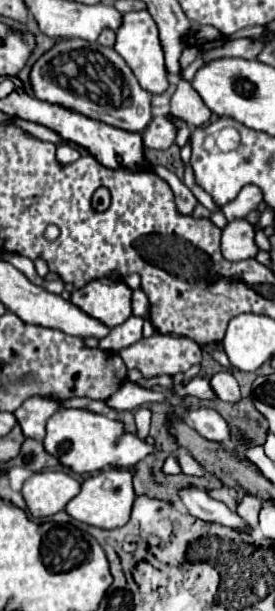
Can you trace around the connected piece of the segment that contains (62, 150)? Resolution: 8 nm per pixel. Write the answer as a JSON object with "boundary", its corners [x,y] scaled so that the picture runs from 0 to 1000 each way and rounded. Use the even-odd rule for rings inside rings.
{"boundary":[[[211,237],[211,241],[204,241],[204,260],[211,260],[218,270],[255,270],[255,267],[269,267],[284,257],[291,257],[291,250],[284,250],[284,244],[269,244],[262,237]]]}

